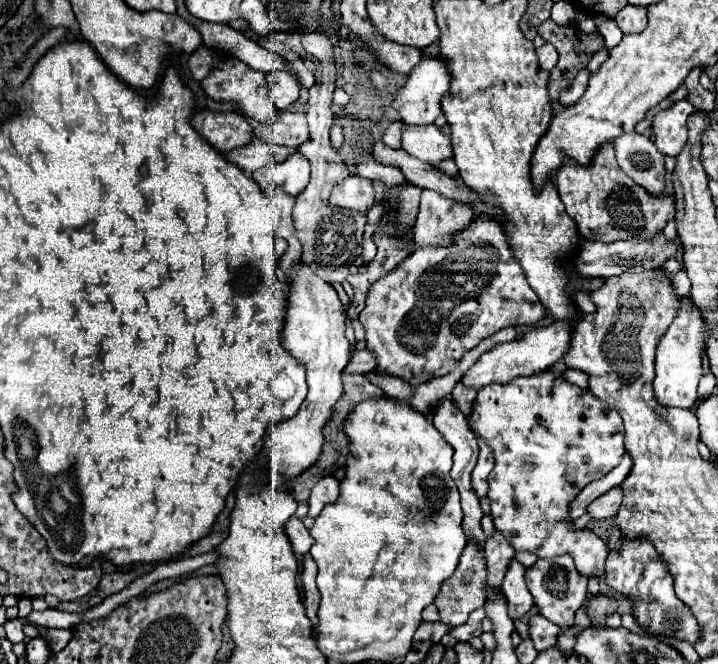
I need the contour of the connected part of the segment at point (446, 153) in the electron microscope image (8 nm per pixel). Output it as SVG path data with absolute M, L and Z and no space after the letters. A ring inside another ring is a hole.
M435 124L403 128L403 150L431 166L437 166L441 160L453 158L451 138L445 136Z

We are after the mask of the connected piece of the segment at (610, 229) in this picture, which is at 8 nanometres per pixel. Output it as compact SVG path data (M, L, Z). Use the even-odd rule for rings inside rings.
M607 144L605 148L601 148L601 152L593 158L593 164L589 168L579 166L573 160L567 160L565 166L557 174L557 190L559 190L559 196L561 196L563 204L565 204L565 208L567 208L567 214L577 224L579 236L585 238L585 240L599 240L599 242L633 240L633 238L643 238L645 240L645 236L653 236L653 232L661 232L665 228L665 224L669 222L669 218L675 216L673 198L649 196L645 190L641 190L641 186L633 184L625 176L625 172L621 172L621 168L615 162L613 144Z

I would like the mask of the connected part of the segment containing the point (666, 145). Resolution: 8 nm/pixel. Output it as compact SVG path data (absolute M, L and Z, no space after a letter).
M687 100L675 102L667 110L661 110L653 120L655 146L663 156L677 156L687 140L687 118L695 112Z

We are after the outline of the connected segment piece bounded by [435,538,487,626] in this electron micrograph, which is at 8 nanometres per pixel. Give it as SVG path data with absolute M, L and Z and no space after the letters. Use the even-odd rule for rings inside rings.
M467 540L467 546L459 558L459 566L457 570L449 576L449 580L445 580L445 584L441 586L441 592L435 600L437 608L439 608L439 614L441 614L441 620L445 624L451 624L451 626L459 626L459 624L465 624L469 614L475 610L475 608L481 608L485 606L487 602L487 594L485 594L485 586L487 586L487 566L479 560L479 556L475 556L475 548L481 548L481 544L477 540Z

